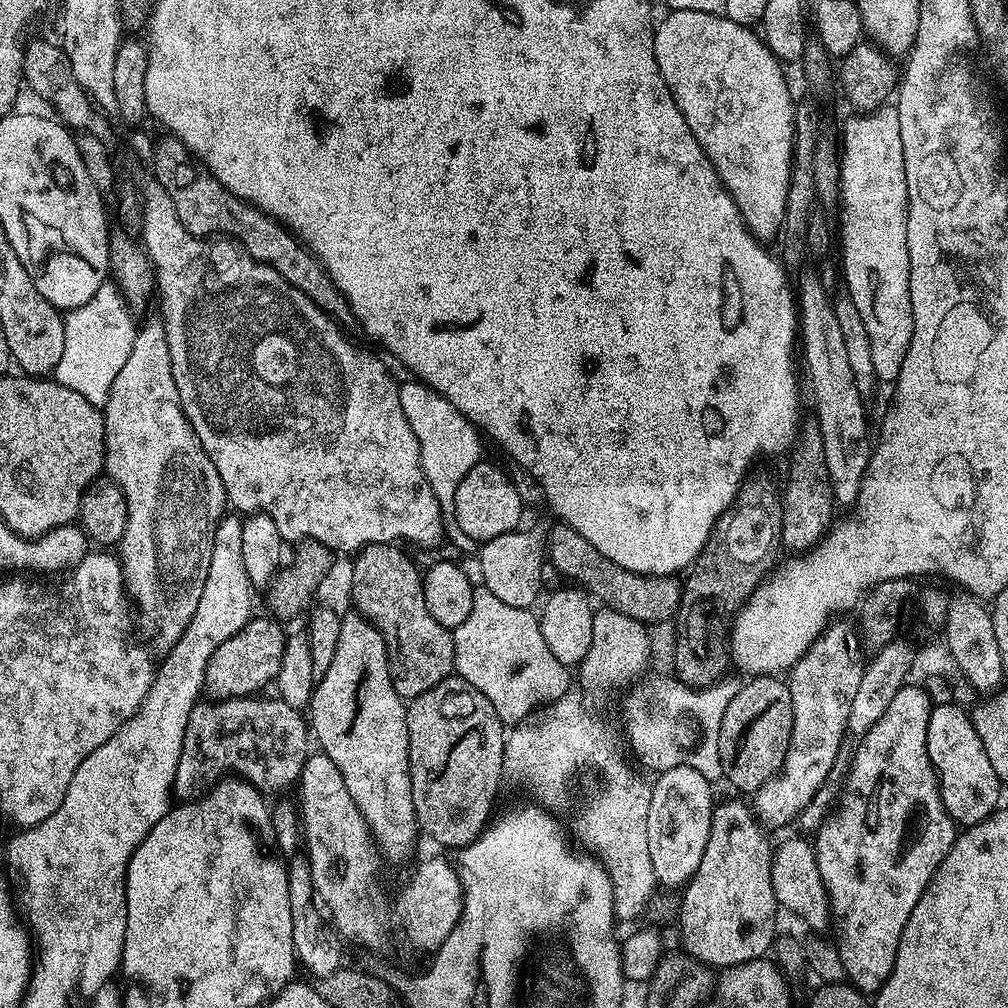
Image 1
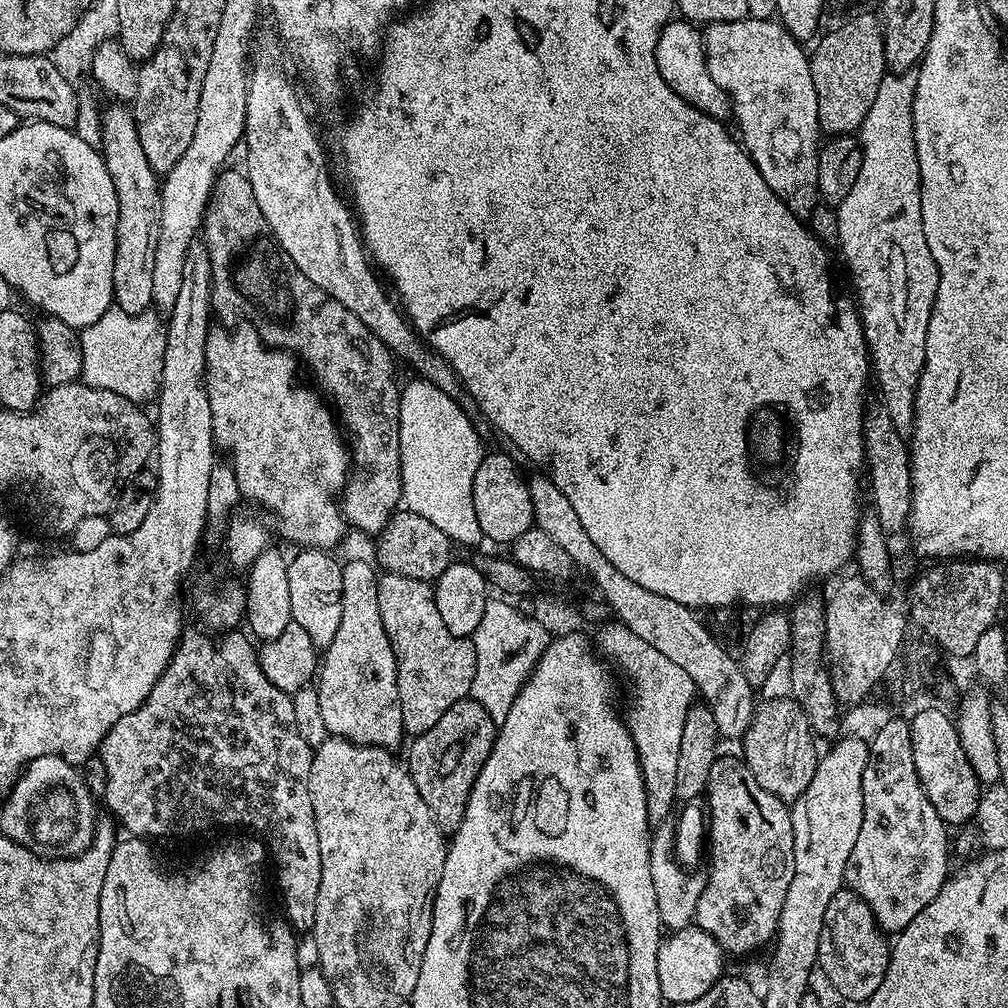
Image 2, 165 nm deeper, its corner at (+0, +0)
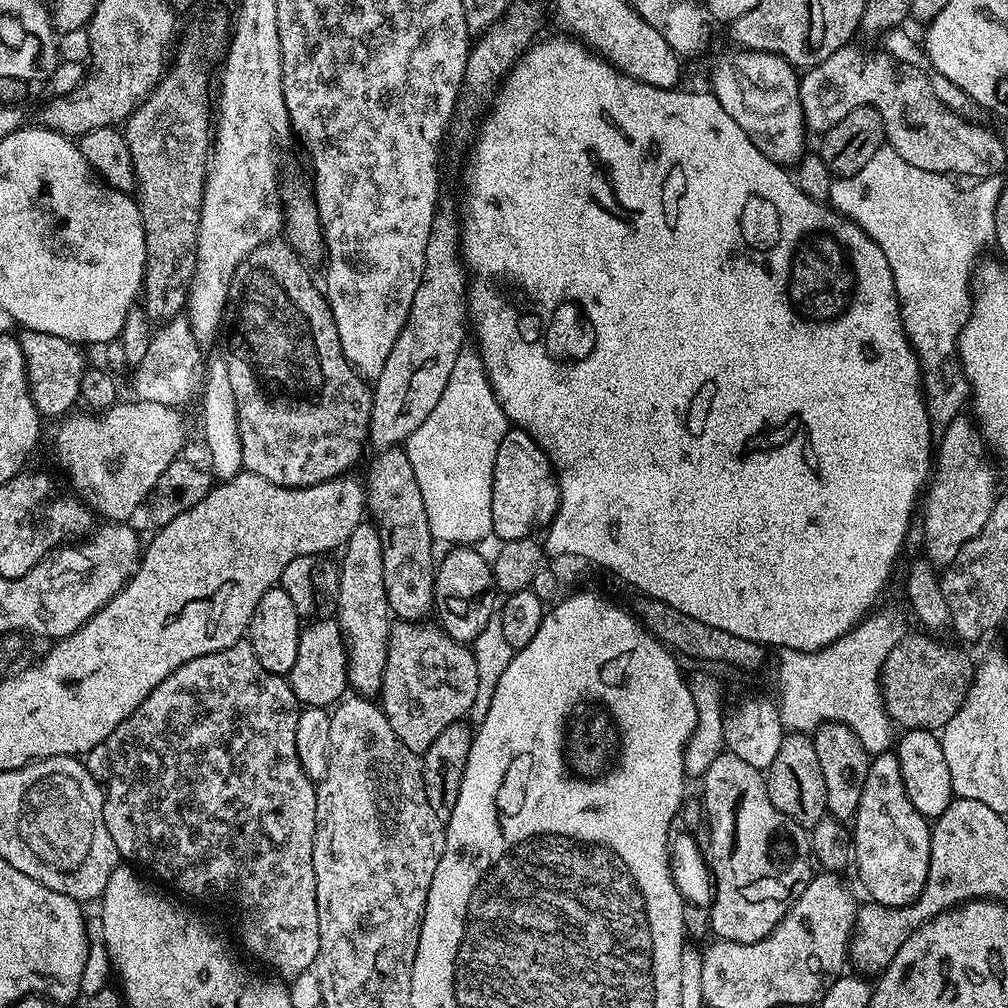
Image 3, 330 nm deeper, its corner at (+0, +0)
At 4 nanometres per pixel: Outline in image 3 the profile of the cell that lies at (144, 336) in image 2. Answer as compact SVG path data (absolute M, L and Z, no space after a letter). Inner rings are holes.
M183 315L175 316L173 320L167 321L163 326L157 327L152 332L152 341L146 350L146 358L142 358L142 362L135 365L134 368L136 377L133 378L132 384L136 387L136 392L134 392L135 399L145 400L146 402L162 402L162 406L170 406L171 408L184 406L184 403L192 396L192 387L195 384L197 387L198 377L202 372L200 352L202 352L201 345L196 343L192 328Z

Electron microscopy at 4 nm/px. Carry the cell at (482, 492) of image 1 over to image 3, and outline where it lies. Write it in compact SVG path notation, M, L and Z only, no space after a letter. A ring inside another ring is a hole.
M509 427L502 438L502 446L498 446L498 458L494 458L492 536L500 542L531 537L532 527L547 529L559 508L560 482L552 460L529 432Z

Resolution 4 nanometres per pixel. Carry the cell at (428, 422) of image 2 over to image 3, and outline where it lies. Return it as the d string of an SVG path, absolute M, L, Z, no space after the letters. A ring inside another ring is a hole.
M465 346L458 354L458 362L454 362L454 371L450 373L450 382L446 382L446 390L442 390L442 398L438 398L438 406L430 410L430 418L414 430L406 441L406 451L410 458L410 466L414 466L414 478L418 478L418 490L422 490L422 502L426 505L426 518L430 522L433 541L444 543L444 546L476 546L479 540L492 536L492 479L494 478L494 458L498 458L498 446L502 446L502 438L508 432L510 421L488 381L488 372L484 368L484 359L475 347Z

